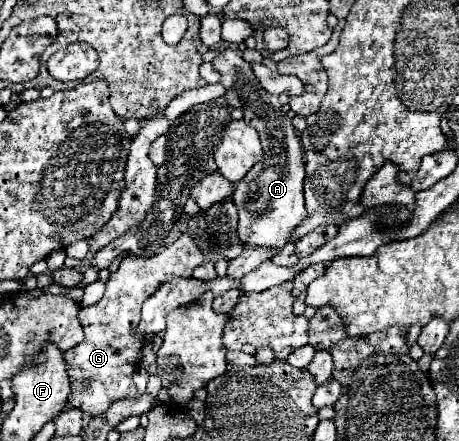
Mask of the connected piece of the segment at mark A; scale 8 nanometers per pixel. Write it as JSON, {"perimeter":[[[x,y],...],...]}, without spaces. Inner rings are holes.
{"perimeter":[[[222,51],[214,57],[212,67],[220,73],[220,85],[226,89],[226,99],[232,107],[244,111],[244,121],[252,125],[262,141],[264,159],[260,159],[250,173],[236,183],[232,201],[238,207],[238,237],[250,247],[284,247],[286,239],[298,227],[306,213],[304,207],[304,159],[302,145],[292,125],[286,117],[278,95],[272,95],[260,87],[256,75],[248,61],[244,61],[240,51]]]}

